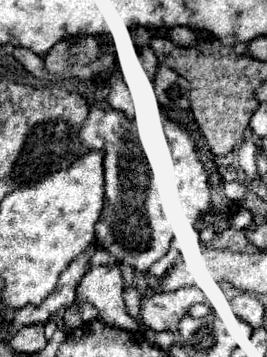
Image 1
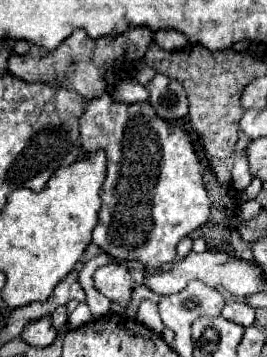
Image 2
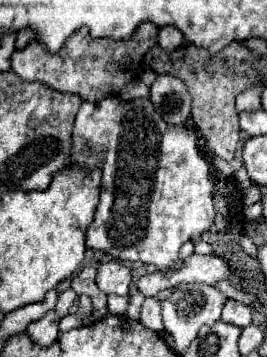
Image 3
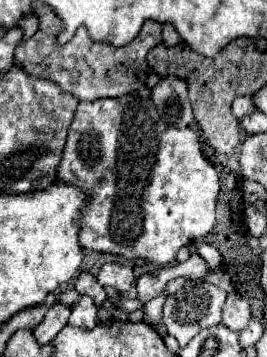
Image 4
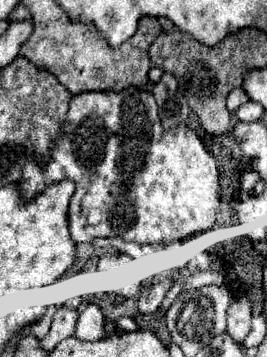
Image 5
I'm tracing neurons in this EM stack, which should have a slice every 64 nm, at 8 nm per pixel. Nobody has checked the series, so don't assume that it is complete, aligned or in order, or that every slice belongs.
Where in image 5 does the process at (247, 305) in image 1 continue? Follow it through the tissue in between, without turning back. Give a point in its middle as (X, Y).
(239, 314)

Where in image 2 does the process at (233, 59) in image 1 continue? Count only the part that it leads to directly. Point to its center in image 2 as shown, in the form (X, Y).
(214, 80)

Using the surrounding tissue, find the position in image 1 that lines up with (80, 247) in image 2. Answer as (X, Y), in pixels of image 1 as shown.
(75, 249)

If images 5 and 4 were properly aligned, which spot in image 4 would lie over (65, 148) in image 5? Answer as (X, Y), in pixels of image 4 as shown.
(68, 156)

